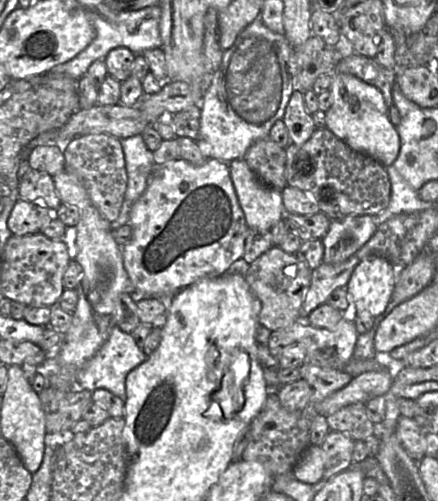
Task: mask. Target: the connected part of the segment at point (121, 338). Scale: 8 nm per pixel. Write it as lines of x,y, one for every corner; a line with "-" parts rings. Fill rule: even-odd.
115,325
101,348
76,372
75,383
79,388
90,392
96,389
107,389
126,401
126,377
133,369
142,364
147,357
145,352
136,344
132,334
122,331

